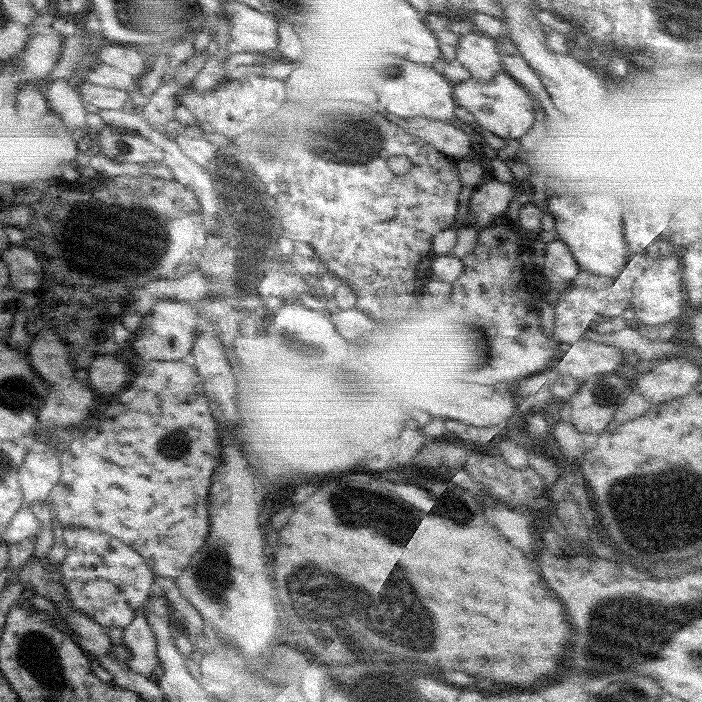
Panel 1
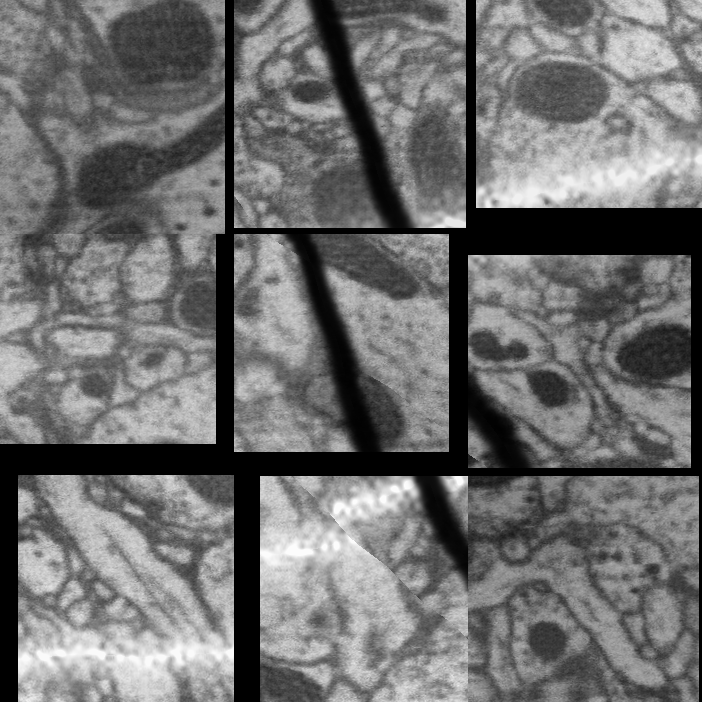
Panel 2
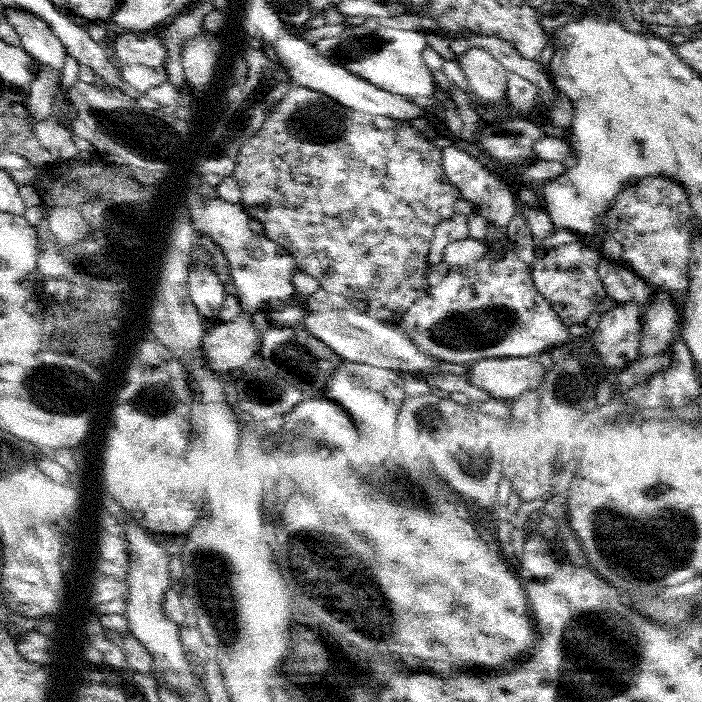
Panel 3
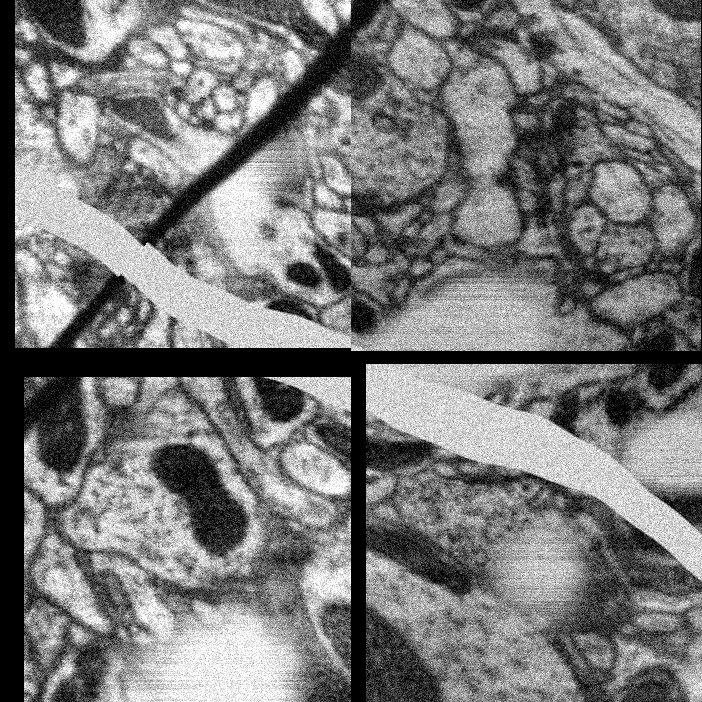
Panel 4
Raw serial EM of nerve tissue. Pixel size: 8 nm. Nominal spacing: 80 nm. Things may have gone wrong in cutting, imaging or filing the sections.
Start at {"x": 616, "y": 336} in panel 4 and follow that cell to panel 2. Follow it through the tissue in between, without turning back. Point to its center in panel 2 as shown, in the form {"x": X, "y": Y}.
{"x": 0, "y": 368}

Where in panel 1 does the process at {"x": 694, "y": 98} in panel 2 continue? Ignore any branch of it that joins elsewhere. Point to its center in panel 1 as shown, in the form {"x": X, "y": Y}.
{"x": 447, "y": 138}

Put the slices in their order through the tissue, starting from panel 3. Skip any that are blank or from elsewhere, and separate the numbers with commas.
3, 1, 2, 4

